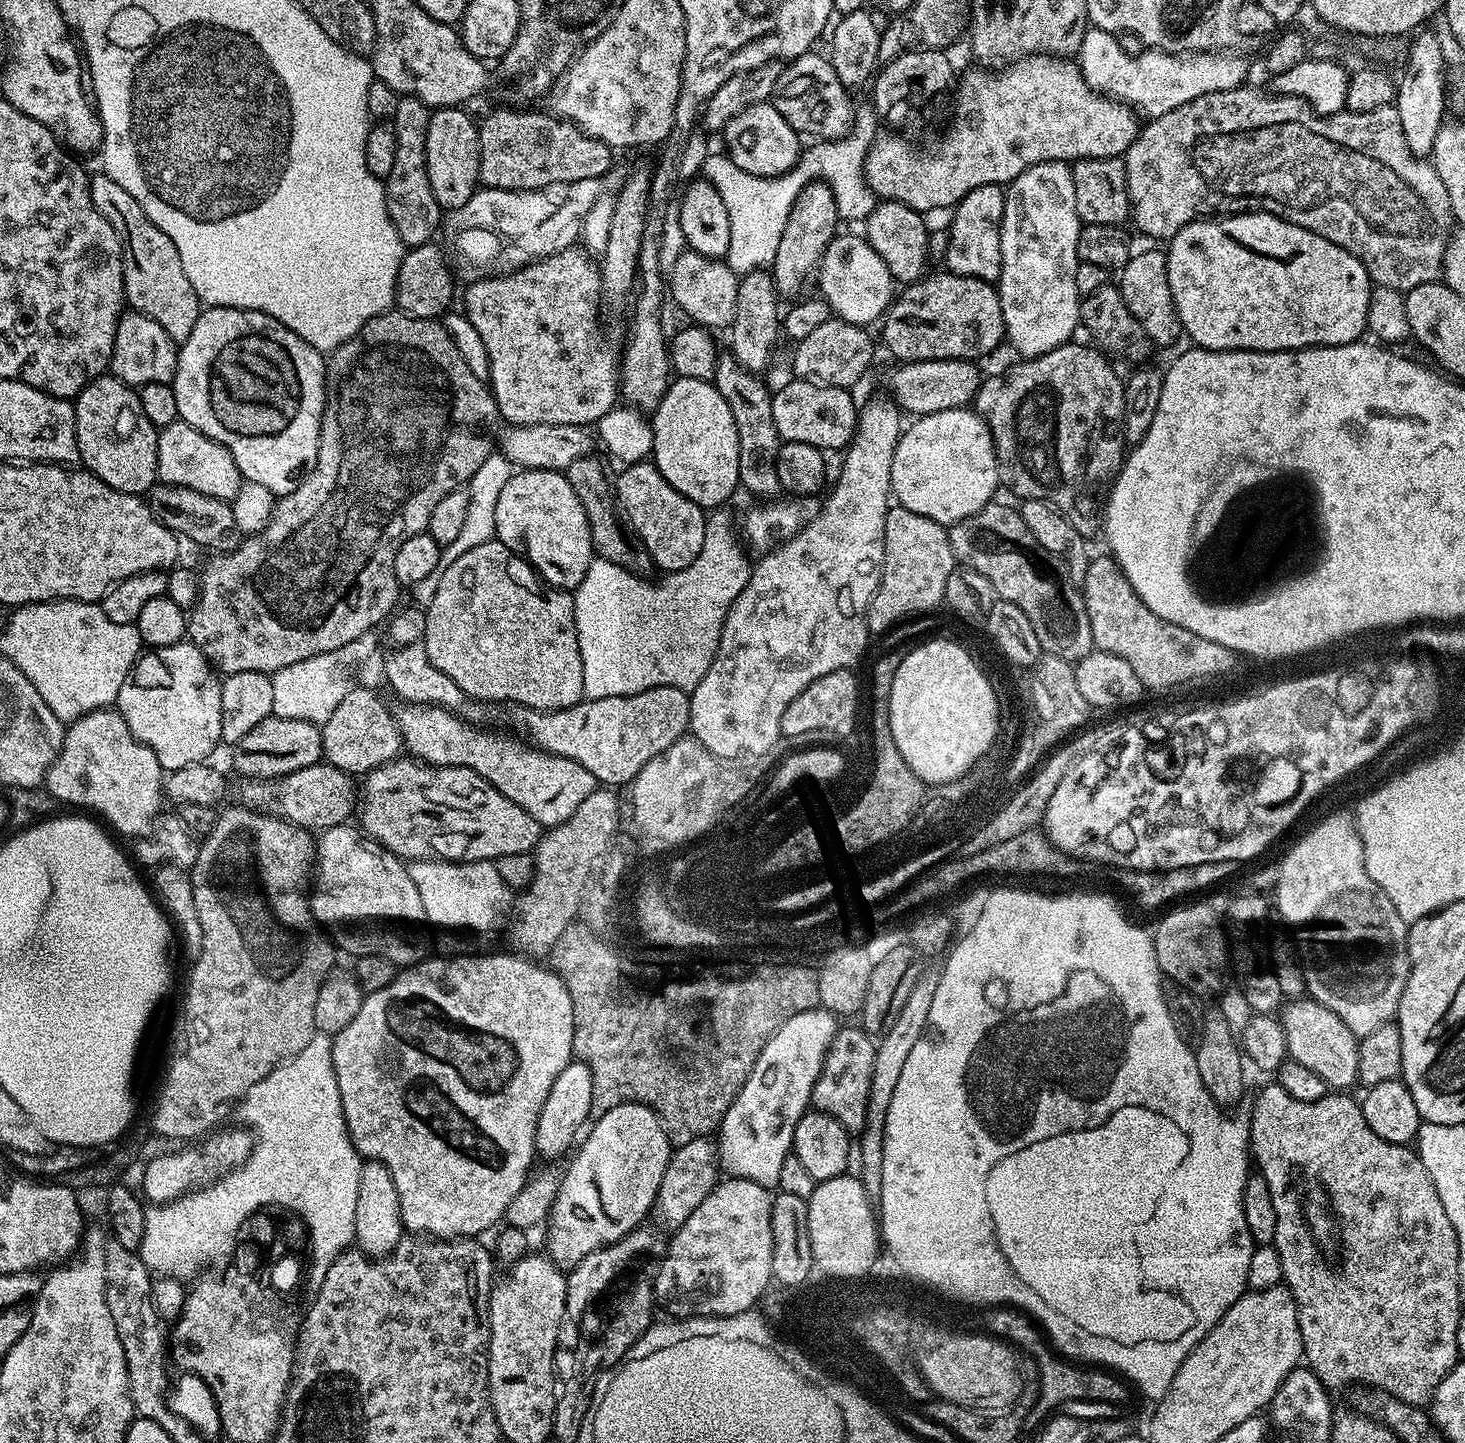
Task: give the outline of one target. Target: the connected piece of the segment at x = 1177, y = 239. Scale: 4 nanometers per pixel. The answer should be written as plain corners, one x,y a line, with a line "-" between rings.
1244,210
1239,214
1221,216
1224,216
1221,220
1201,218
1182,226
1182,230
1178,230
1178,234
1174,234
1166,244
1170,294
1178,310
1183,335
1189,336
1195,347
1205,348
1208,352
1295,352
1298,348
1333,348
1343,344
1354,344
1365,335
1368,326
1366,310
1370,310
1370,294
1374,285
1366,266
1362,266
1362,262
1358,262
1354,254
1342,250
1342,246
1334,246
1334,242
1322,238
1322,234
1314,234
1269,212

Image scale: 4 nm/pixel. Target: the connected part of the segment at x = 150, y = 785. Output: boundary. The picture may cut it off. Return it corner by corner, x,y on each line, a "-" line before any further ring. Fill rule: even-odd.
111,707
97,708
84,716
71,721
64,734
64,744
59,754
48,767
46,789
53,801
65,800
68,804
81,804
84,808
93,808
100,816
105,816
124,836
147,837
152,831
162,805
162,769
158,758
126,726
119,712

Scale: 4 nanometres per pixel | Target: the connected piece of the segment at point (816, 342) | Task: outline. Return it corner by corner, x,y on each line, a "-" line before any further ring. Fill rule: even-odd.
830,318
822,326
802,338
792,352
793,377
815,380
835,388
855,389
855,384
868,372
872,364
872,336
867,327
851,324
839,318

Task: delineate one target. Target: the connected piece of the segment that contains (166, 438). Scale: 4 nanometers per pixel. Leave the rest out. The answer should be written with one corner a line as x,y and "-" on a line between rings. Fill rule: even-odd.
177,422
159,429
156,449
156,474
163,483
186,486
190,490
198,490
198,494
210,494
210,498
229,502
238,494
242,477
234,458
222,445
211,440
206,434
194,430
189,424

